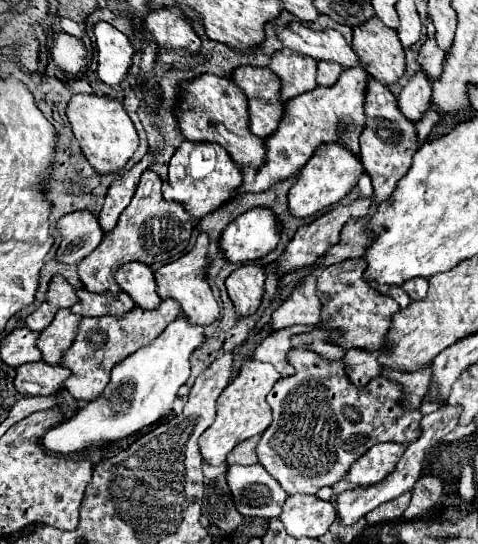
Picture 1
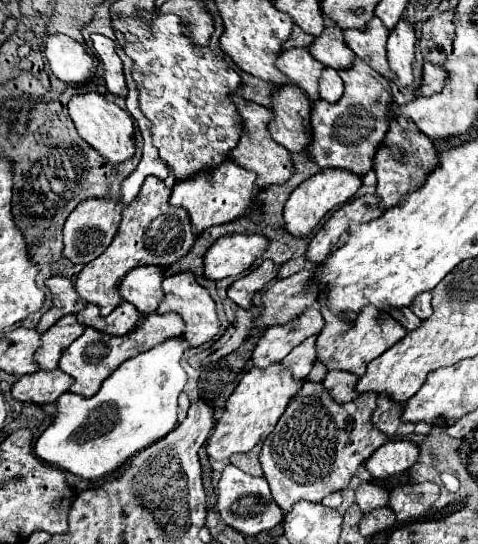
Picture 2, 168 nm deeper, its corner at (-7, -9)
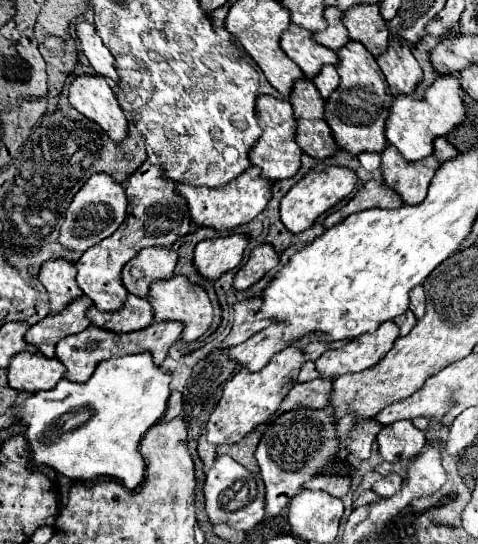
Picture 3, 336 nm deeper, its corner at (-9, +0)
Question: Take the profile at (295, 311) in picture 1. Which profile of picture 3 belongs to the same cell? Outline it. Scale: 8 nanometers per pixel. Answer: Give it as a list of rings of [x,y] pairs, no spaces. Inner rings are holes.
[[[272,324],[258,334],[250,336],[246,342],[230,348],[230,356],[244,364],[248,370],[258,372],[262,370],[274,354],[290,346],[290,340],[284,340],[286,324]]]

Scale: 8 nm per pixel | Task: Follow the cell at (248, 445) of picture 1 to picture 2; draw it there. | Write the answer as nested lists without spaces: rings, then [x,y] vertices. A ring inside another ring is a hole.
[[[256,445],[252,451],[248,453],[242,453],[242,455],[230,455],[230,463],[236,465],[238,469],[242,469],[244,473],[248,475],[262,475],[262,469],[260,469],[260,461],[258,461],[258,455],[260,455],[260,445]]]

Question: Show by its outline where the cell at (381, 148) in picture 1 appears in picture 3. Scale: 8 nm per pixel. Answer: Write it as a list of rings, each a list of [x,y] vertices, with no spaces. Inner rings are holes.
[[[436,138],[434,152],[424,160],[414,162],[414,166],[408,166],[408,160],[404,160],[396,148],[388,146],[382,152],[380,164],[384,184],[396,190],[404,204],[420,204],[424,200],[434,172],[440,168],[442,162],[454,158],[456,154],[458,150],[446,138]]]

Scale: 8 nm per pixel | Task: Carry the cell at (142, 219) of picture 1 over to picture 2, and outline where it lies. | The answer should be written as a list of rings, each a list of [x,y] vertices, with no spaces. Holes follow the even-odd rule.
[[[146,177],[138,197],[122,211],[120,229],[108,249],[90,265],[78,273],[76,293],[86,301],[100,307],[102,315],[110,315],[122,301],[118,285],[122,277],[138,265],[156,265],[166,269],[174,261],[180,261],[192,247],[196,235],[192,231],[186,209],[170,207],[170,189],[158,177]]]

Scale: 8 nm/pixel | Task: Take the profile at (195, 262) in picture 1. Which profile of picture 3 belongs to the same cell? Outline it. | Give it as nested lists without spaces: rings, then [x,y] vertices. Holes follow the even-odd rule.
[[[172,276],[168,280],[156,280],[156,284],[152,284],[150,294],[148,294],[148,302],[154,308],[154,320],[156,322],[164,322],[164,320],[180,320],[184,324],[182,330],[182,340],[184,342],[192,342],[196,338],[200,338],[212,324],[214,318],[214,308],[212,302],[206,294],[206,290],[194,282],[190,282],[186,276]]]

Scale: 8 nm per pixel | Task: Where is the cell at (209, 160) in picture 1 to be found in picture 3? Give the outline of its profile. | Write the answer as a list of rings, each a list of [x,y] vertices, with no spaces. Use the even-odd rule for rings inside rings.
[[[250,166],[240,176],[224,184],[222,188],[204,188],[204,186],[192,186],[192,184],[176,184],[176,192],[186,198],[190,216],[198,226],[210,226],[216,230],[230,230],[240,224],[246,224],[254,220],[270,202],[272,190],[270,182],[262,178],[260,168]]]

